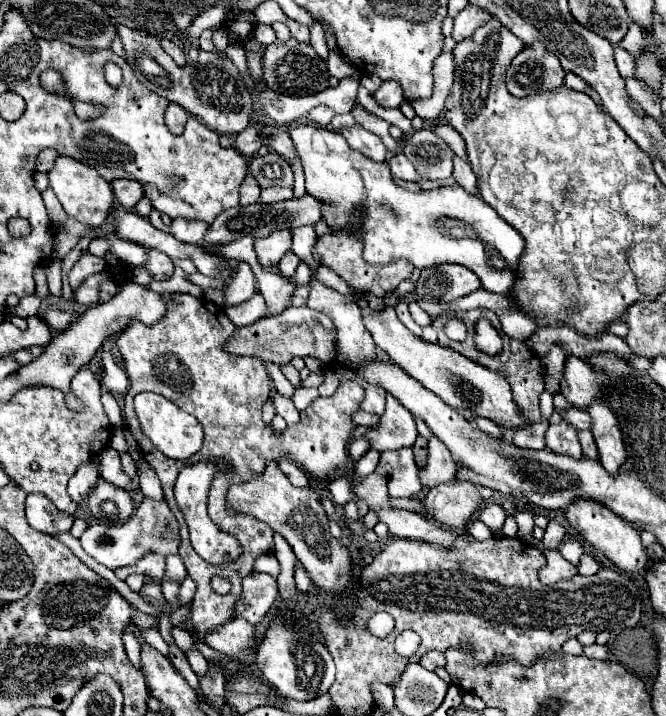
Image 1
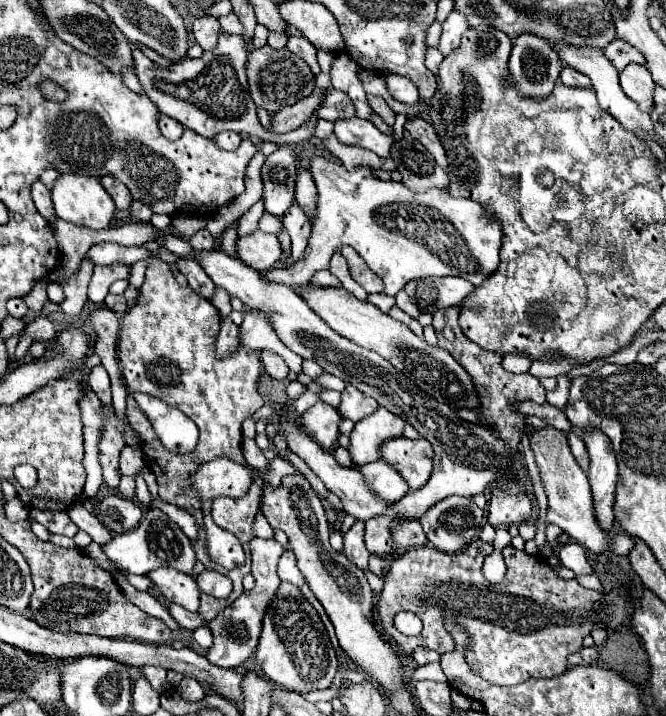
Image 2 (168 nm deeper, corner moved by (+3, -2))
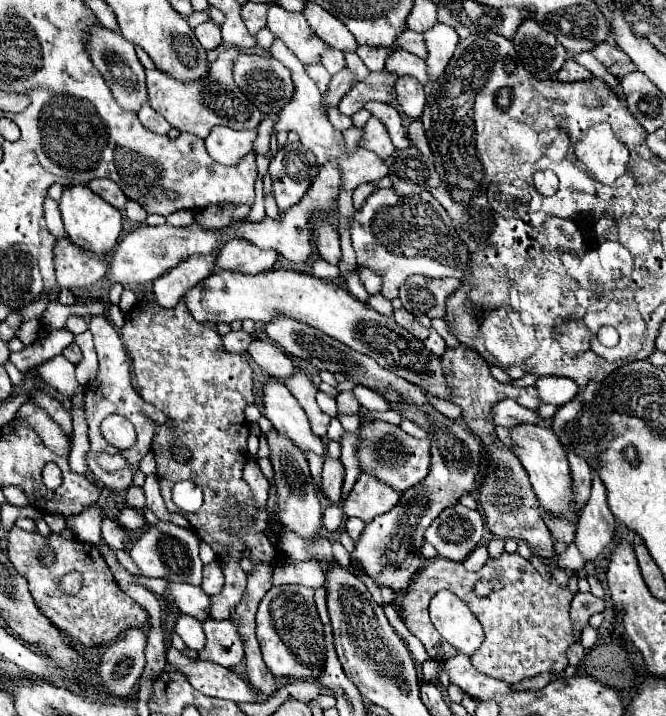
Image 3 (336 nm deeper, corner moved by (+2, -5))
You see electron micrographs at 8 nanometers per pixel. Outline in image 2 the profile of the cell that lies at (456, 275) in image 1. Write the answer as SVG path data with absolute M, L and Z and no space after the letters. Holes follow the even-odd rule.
M445 276L431 280L413 280L407 282L403 290L411 302L419 306L419 310L435 314L435 310L459 306L473 292L473 284L457 276Z

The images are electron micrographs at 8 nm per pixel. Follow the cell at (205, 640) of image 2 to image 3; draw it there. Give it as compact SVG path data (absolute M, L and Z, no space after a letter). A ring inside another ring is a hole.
M180 615L174 631L182 637L182 641L188 645L188 649L194 649L194 651L204 649L206 637L204 637L204 631L202 631L202 623L198 619L192 619L188 615Z

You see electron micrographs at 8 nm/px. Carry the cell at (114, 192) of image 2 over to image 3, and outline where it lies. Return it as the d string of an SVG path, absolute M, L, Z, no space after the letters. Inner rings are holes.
M94 179L94 181L88 183L88 187L94 193L98 193L104 201L108 201L112 207L116 207L120 211L124 209L124 205L128 201L128 197L122 193L122 189L114 181L110 181L110 179Z

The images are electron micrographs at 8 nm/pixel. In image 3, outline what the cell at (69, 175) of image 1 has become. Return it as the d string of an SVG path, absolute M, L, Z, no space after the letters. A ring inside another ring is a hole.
M86 185L64 187L62 199L60 199L60 211L62 211L62 221L66 227L66 233L74 245L94 251L96 255L104 255L116 245L116 239L122 231L122 215L118 209L114 209L102 197L94 195L90 187L86 187Z

